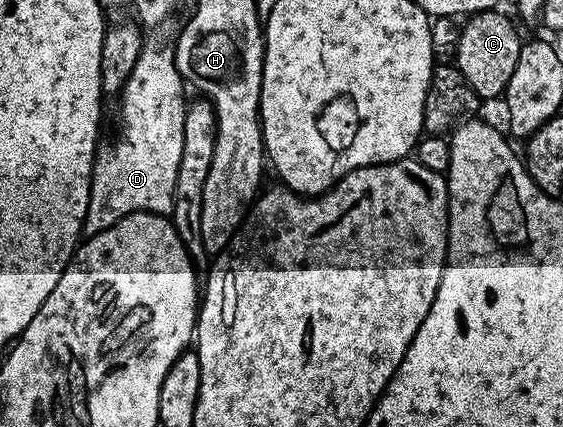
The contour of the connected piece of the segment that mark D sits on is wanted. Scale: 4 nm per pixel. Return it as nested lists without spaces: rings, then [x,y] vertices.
[[[144,43],[118,101],[119,137],[108,148],[100,147],[95,157],[89,206],[83,223],[84,237],[101,234],[134,212],[167,216],[173,210],[187,113],[183,88],[185,81],[175,65],[174,47]]]

